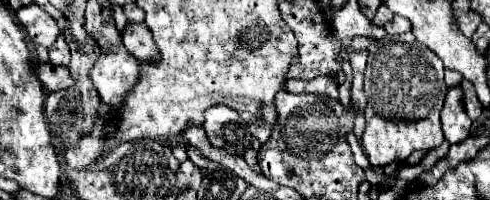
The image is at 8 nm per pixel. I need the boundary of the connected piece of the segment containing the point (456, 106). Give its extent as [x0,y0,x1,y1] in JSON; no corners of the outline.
[442,88,472,144]

